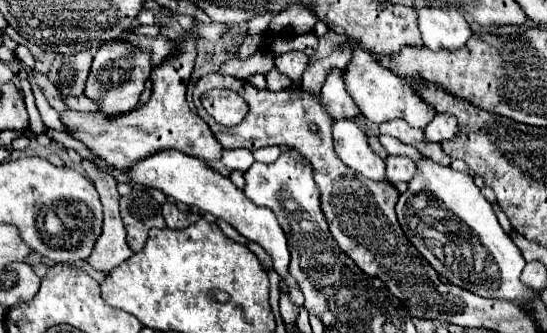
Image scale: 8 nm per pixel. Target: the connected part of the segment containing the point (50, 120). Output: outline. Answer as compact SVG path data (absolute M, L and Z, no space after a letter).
M32 72L32 79L28 79L31 84L32 92L35 98L35 104L40 112L41 118L44 124L48 128L52 128L58 131L66 131L65 126L63 125L62 121L60 120L59 114L56 110L50 106L48 101L46 100L45 96L41 92L38 85L33 80L33 72Z

